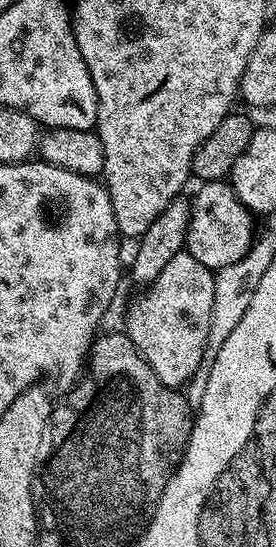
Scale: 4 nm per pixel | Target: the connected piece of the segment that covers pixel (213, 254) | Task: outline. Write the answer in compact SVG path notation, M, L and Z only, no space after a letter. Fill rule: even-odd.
M227 181L206 182L199 187L196 199L191 199L192 215L188 225L188 241L186 252L198 260L198 264L206 264L213 272L221 270L223 266L234 264L246 256L252 247L254 233L252 234L252 221L254 215L238 200Z

